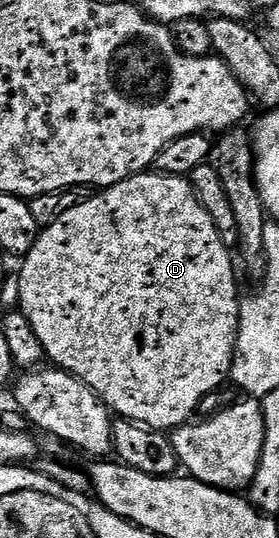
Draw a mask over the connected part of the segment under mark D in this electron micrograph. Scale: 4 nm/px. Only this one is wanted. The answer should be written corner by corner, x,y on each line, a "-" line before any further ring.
143,171
115,185
107,185
95,197
59,212
50,226
39,232
32,251
21,258
22,270
18,273
18,301
20,311
32,323
32,331
44,343
47,358
57,368
79,377
93,393
119,418
137,421
148,429
173,431
189,422
198,409
198,404
209,393
214,393
222,384
227,384
230,368
234,362
234,348
238,338
238,307
240,292
234,278
234,261
231,250
220,239
212,223
212,215
204,211
200,199
194,193
189,180
170,177
157,171

